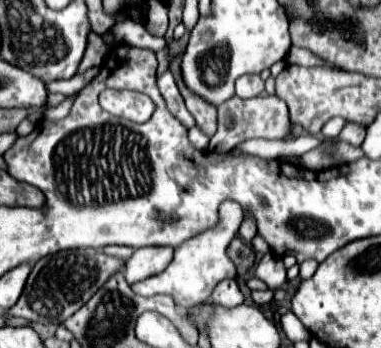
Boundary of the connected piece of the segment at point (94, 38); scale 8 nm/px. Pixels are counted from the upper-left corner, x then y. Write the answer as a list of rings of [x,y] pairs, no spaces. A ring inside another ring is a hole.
[[[89,32],[89,38],[87,38],[87,50],[85,50],[85,56],[81,60],[81,66],[79,66],[79,74],[87,72],[89,68],[93,66],[101,66],[105,62],[105,56],[109,54],[109,46],[101,40],[99,34],[95,32]]]

